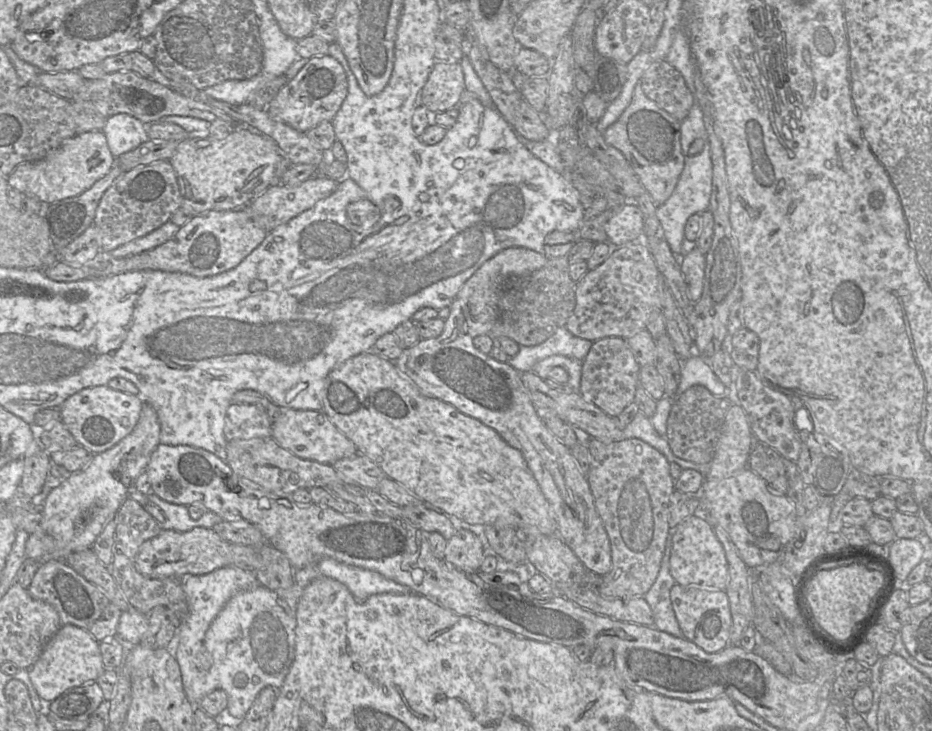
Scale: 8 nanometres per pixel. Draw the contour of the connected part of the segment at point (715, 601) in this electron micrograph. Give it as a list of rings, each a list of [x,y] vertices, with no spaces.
[[[675,584],[670,599],[683,637],[707,653],[716,653],[728,646],[732,626],[729,599],[725,591],[701,586]]]

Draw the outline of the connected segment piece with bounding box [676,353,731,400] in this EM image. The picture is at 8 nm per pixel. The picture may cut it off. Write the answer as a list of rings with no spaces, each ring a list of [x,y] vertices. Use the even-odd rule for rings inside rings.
[[[694,353],[683,362],[676,396],[693,385],[702,385],[714,396],[718,398],[728,397],[731,400],[728,390],[711,369],[709,360],[705,360]]]

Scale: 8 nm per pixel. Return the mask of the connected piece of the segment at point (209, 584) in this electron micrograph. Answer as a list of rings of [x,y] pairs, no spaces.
[[[225,566],[216,569],[204,575],[190,575],[181,578],[182,589],[185,593],[188,604],[188,615],[181,624],[178,637],[179,643],[175,653],[175,659],[179,665],[182,683],[185,694],[189,702],[194,706],[199,706],[199,702],[204,698],[198,691],[205,691],[207,682],[216,680],[216,675],[220,674],[221,669],[217,669],[218,664],[213,661],[212,666],[208,670],[209,677],[205,671],[200,671],[195,663],[197,654],[201,651],[206,631],[210,627],[212,621],[222,610],[226,602],[236,593],[251,590],[259,586],[259,582],[254,576],[254,572],[245,572],[234,566]]]

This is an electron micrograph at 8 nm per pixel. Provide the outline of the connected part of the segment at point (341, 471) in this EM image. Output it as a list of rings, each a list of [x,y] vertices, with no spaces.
[[[360,453],[338,460],[333,467],[344,482],[364,489],[376,489],[387,477],[379,466]]]

